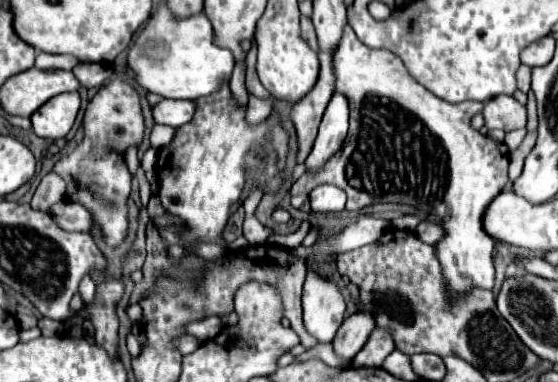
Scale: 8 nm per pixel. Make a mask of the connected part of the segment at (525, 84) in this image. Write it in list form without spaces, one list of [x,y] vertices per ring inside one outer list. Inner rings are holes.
[[[521,64],[519,72],[517,72],[517,86],[519,86],[519,90],[525,92],[525,94],[527,94],[529,88],[531,88],[531,68],[525,66],[525,64]]]

